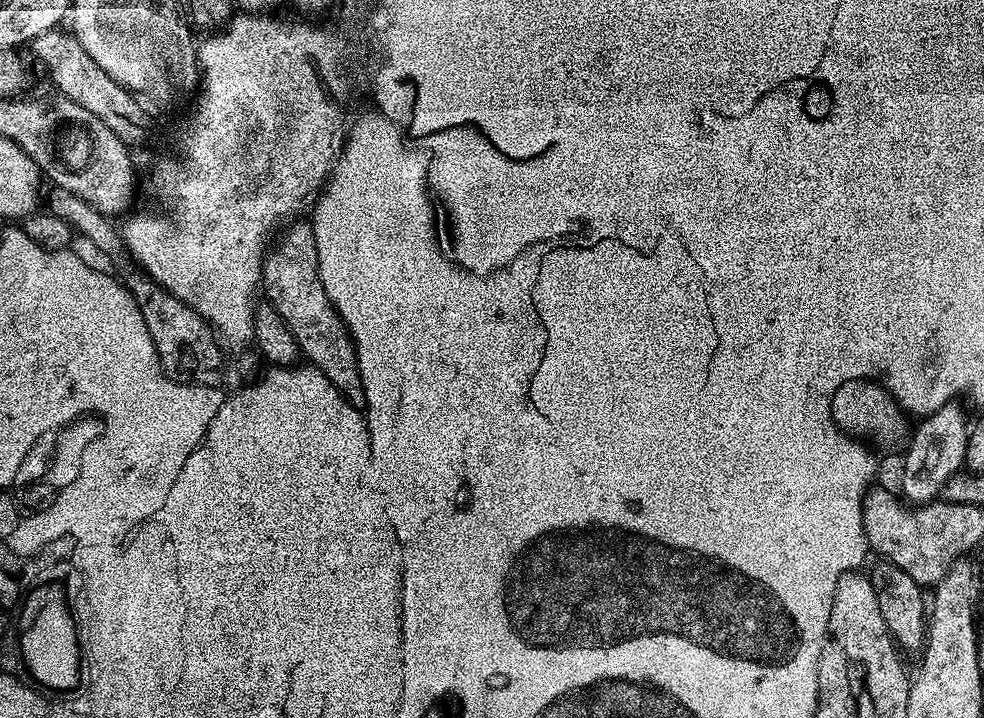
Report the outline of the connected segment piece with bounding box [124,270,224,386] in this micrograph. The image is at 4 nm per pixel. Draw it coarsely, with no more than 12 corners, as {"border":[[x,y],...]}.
{"border":[[143,271],[124,284],[160,366],[220,386],[224,352],[205,319]]}

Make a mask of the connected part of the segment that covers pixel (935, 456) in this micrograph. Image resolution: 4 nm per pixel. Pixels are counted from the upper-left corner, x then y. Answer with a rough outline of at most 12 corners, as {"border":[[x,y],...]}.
{"border":[[956,402],[923,417],[904,456],[899,491],[933,503],[968,456]]}

